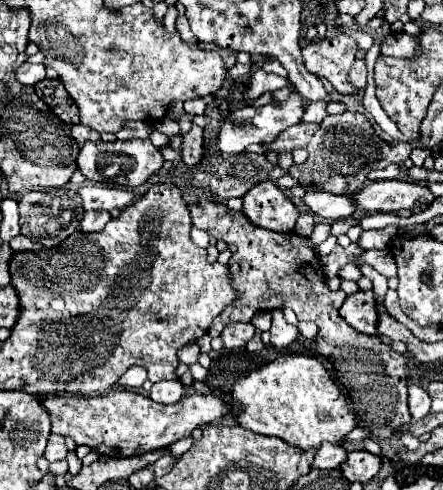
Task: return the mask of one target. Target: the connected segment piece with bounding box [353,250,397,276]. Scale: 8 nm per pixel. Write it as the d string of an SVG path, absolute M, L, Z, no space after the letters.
M369 250L369 252L365 252L361 258L357 258L353 262L355 264L359 264L359 262L371 264L379 274L385 276L397 276L397 266L393 262L391 250Z

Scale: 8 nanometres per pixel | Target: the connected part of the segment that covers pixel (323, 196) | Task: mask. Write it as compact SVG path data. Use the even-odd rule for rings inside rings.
M307 192L303 202L311 208L313 214L325 222L345 220L357 210L357 202L347 194L329 194L329 192Z

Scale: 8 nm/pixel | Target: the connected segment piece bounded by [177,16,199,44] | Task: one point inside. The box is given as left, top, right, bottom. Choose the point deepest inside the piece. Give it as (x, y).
(183, 28)

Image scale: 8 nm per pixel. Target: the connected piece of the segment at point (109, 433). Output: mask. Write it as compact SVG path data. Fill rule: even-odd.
M113 390L103 396L45 396L43 406L51 416L51 432L71 438L75 444L87 444L95 452L111 458L139 456L161 450L189 436L195 428L219 420L227 406L217 396L193 394L175 404L159 404L137 390Z

